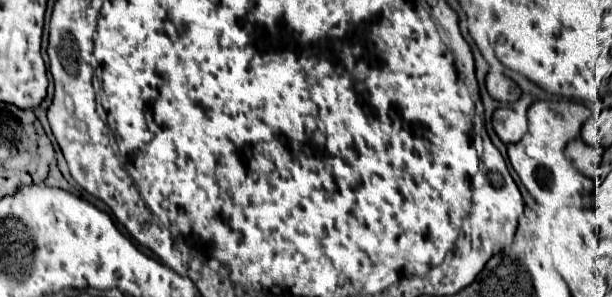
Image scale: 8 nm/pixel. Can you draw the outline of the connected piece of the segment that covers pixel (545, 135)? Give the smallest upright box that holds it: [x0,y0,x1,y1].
[528,101,590,149]

